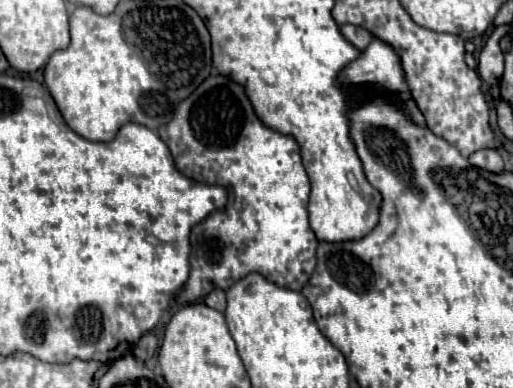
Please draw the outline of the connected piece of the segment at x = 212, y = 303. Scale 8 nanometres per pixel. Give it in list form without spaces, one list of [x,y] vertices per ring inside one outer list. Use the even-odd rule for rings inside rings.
[[[213,289],[213,291],[205,297],[205,303],[207,303],[211,309],[225,311],[225,291],[221,291],[221,289]]]

